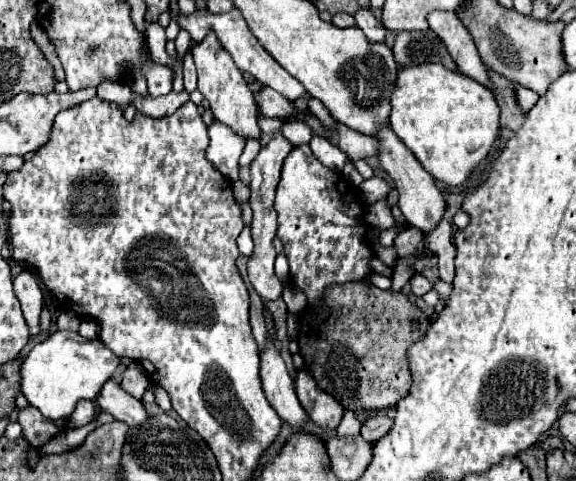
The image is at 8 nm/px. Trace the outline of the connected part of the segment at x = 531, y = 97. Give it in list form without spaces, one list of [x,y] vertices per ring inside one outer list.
[[[516,85],[516,93],[518,93],[518,103],[524,111],[532,109],[532,105],[538,101],[538,93],[534,93],[532,89],[526,89],[526,87],[520,87]]]

